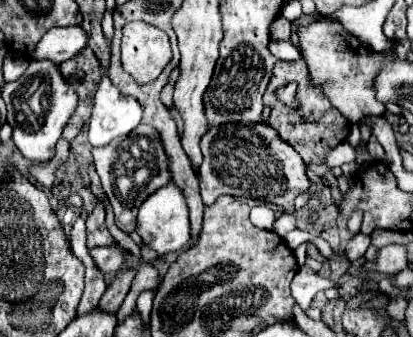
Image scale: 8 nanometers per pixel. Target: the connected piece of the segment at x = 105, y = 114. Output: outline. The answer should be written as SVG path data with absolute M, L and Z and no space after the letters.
M102 70L102 82L94 96L94 108L88 130L92 146L106 146L114 138L128 136L140 124L140 120L142 108L138 100L122 94Z

